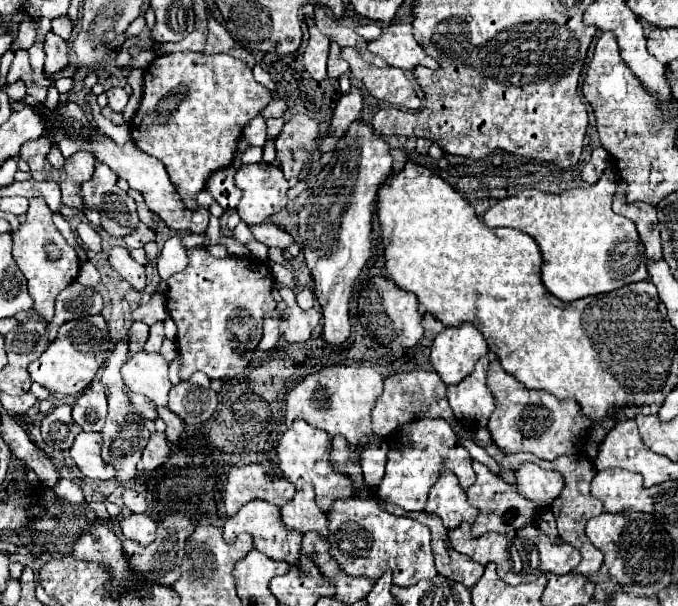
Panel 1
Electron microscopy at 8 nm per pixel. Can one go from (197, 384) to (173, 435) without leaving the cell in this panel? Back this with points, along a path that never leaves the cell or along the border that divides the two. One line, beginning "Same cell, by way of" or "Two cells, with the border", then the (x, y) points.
Two cells, with the border (167, 406), (168, 409), (170, 409), (170, 411), (173, 411), (176, 415), (178, 415), (178, 417), (182, 419), (182, 421), (187, 426)

